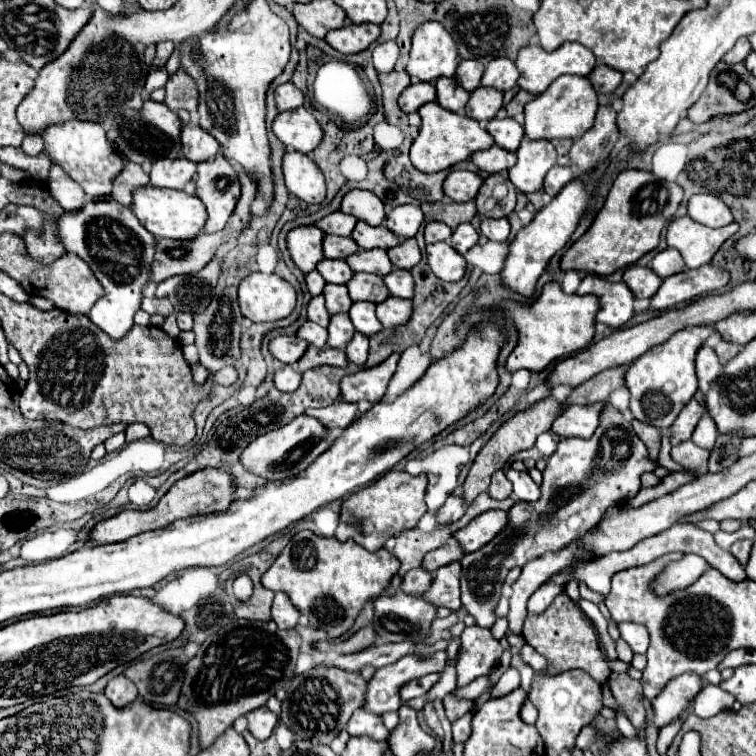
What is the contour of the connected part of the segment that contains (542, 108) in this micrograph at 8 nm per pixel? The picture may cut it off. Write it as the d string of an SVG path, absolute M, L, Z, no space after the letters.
M562 75L560 79L556 79L556 83L552 83L552 87L548 87L548 91L544 91L544 95L538 95L530 103L526 103L524 107L526 137L532 141L540 141L540 139L552 141L552 139L566 139L566 137L578 139L592 127L596 107L598 107L598 97L592 85L588 83L588 79L580 75Z

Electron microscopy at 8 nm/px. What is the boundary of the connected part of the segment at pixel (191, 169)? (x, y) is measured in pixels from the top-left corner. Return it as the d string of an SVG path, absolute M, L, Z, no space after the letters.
M184 157L158 159L156 163L152 163L150 185L170 187L170 189L184 189L194 173L196 173L196 163L192 163Z

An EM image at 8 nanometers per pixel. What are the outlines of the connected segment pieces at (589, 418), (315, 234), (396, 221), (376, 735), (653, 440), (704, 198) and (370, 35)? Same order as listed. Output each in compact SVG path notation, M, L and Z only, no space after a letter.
M604 403L566 407L552 423L552 433L564 437L592 437L598 427L598 415Z
M302 225L302 227L294 227L288 231L286 247L290 251L292 261L304 273L316 269L316 263L324 259L322 237L324 233L316 225Z
M398 205L386 215L386 227L400 239L414 237L422 223L422 209L416 205Z
M356 709L348 721L348 733L352 737L362 737L362 735L368 735L370 739L376 739L376 741L384 741L388 737L388 729L384 727L380 715L374 715L374 713L368 713L368 711L362 711L362 709Z
M632 421L632 427L634 427L634 431L636 431L636 435L644 441L644 445L648 447L648 457L652 459L652 461L656 461L658 459L658 449L660 449L660 435L662 435L662 431L660 429L656 429L656 427L652 427L652 425L646 425L646 423L640 423L640 421Z
M692 195L688 201L688 217L708 227L724 227L734 221L730 209L716 195Z
M348 23L336 31L328 31L326 41L338 49L340 53L360 53L364 51L376 37L380 35L380 27L374 23Z

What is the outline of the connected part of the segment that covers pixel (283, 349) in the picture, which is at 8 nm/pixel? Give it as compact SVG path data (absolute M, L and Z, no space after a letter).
M280 335L280 337L274 337L274 339L270 341L270 345L268 345L270 353L272 353L278 361L288 363L288 365L296 363L296 361L304 355L306 347L308 347L308 343L304 343L304 341L302 341L300 337L296 337L296 335Z

